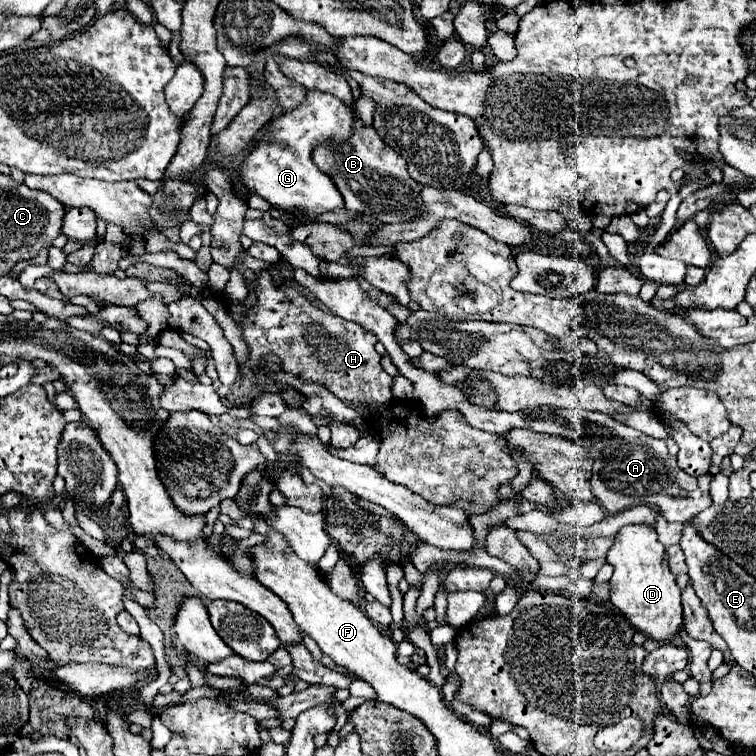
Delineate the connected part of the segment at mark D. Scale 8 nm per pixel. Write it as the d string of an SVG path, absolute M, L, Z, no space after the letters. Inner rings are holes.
M644 524L624 526L608 550L608 562L614 566L610 602L630 620L630 624L646 638L668 644L680 636L682 630L682 602L676 576L664 564L664 546L658 542L654 528Z

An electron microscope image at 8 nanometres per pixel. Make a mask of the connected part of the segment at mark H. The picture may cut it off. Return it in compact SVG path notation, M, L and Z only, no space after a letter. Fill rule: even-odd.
M268 270L258 272L256 282L256 306L248 308L246 300L232 302L230 298L224 298L230 318L234 318L234 312L230 310L234 304L244 308L244 322L234 322L242 330L242 338L250 348L248 360L238 362L242 382L232 386L232 396L244 398L262 384L290 388L268 376L266 358L268 354L274 354L280 358L282 372L326 386L340 400L370 406L362 416L380 438L380 452L372 468L384 478L406 486L434 506L458 506L458 500L466 500L474 506L494 510L506 502L498 490L504 484L512 484L518 474L516 462L510 458L508 440L472 428L458 410L430 420L414 404L400 404L392 396L392 376L384 372L380 354L374 348L378 342L376 336L364 332L350 320L318 308L304 292L286 284L276 284Z

